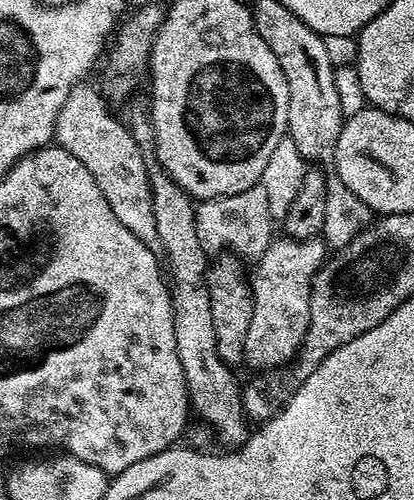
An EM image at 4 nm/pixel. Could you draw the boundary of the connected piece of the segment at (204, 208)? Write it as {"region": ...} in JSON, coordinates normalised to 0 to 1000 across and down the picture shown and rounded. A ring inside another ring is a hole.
{"region":[[[633,368],[572,384],[560,396],[514,396],[473,410],[471,446],[476,472],[502,510],[519,512],[527,500],[560,500],[587,516],[626,518],[655,494],[659,438],[650,424],[650,398],[640,394]]]}

